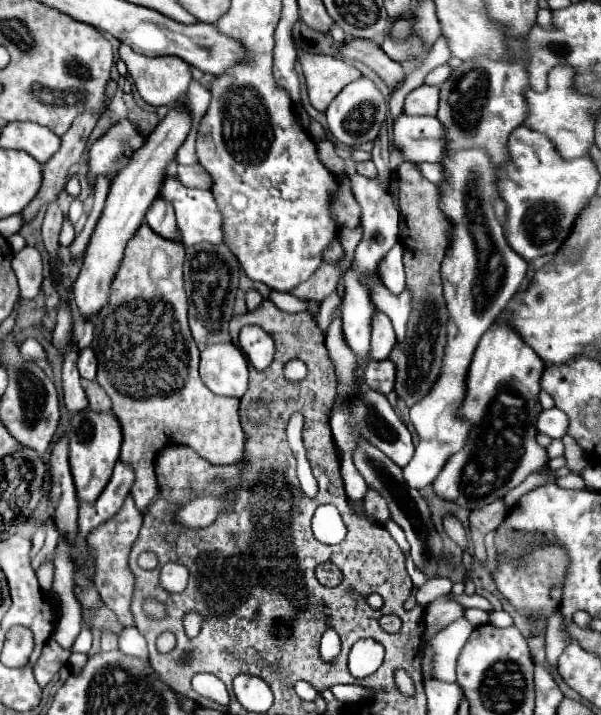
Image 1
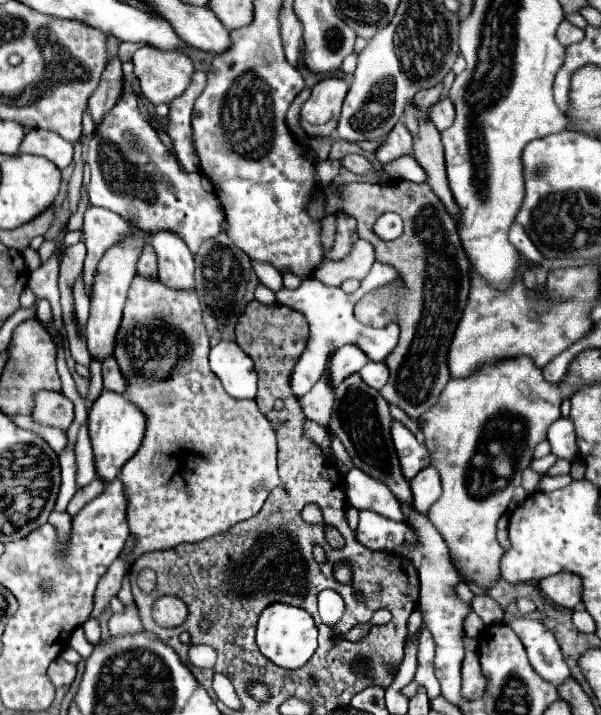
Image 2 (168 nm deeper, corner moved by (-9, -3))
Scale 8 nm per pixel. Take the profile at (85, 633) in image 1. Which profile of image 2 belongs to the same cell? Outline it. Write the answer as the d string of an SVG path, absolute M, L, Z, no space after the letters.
M89 618L85 624L83 624L83 630L85 630L85 636L89 642L97 644L99 638L101 638L101 630L99 630L99 622L95 618Z

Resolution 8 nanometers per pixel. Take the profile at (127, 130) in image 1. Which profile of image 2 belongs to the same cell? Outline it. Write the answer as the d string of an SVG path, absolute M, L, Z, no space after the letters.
M123 80L119 102L95 128L89 140L87 164L91 166L91 206L107 208L123 216L137 230L149 234L161 230L175 232L193 254L197 254L203 240L221 232L221 222L225 216L219 200L213 192L203 190L199 174L181 170L175 156L163 146L157 132L139 112L137 96L127 80Z

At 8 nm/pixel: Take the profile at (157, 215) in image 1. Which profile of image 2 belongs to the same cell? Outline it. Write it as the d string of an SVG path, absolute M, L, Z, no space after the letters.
M157 232L151 244L159 258L159 278L173 290L195 290L193 256L185 242L173 232Z

